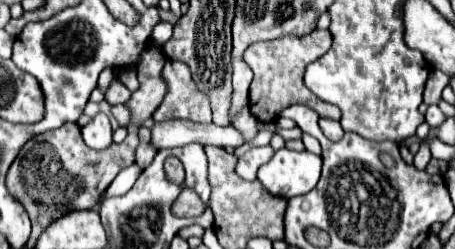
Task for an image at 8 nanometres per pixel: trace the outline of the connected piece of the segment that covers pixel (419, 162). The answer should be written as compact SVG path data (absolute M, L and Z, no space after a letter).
M430 128L430 134L424 138L424 142L422 142L418 154L414 156L414 166L420 168L420 170L424 170L426 164L430 162L430 158L432 158L432 156L430 156L430 142L436 140L436 132L438 132L438 128Z

